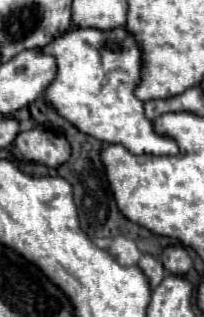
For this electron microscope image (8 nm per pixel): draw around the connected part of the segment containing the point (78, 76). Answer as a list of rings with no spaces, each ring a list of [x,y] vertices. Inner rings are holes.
[[[126,26],[114,28],[114,30],[96,30],[96,28],[76,28],[68,30],[64,36],[56,38],[44,48],[48,54],[56,56],[58,60],[58,78],[46,88],[44,100],[50,102],[60,116],[70,120],[78,130],[84,134],[90,134],[92,138],[98,138],[102,142],[110,144],[122,144],[126,146],[132,154],[178,154],[178,144],[174,138],[168,138],[164,134],[158,134],[154,130],[152,120],[146,118],[144,114],[144,104],[134,96],[134,88],[142,80],[142,50],[134,38],[132,32],[128,32]]]

